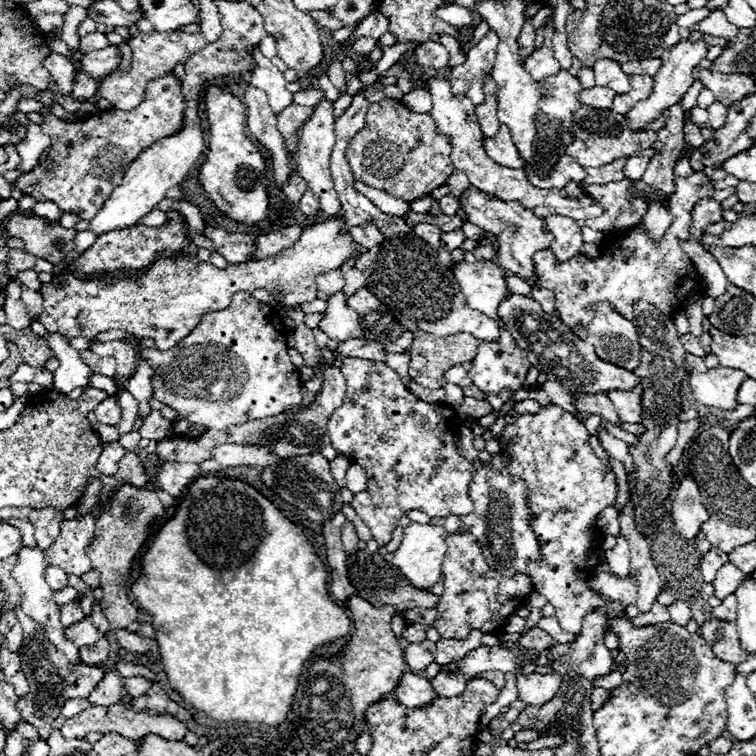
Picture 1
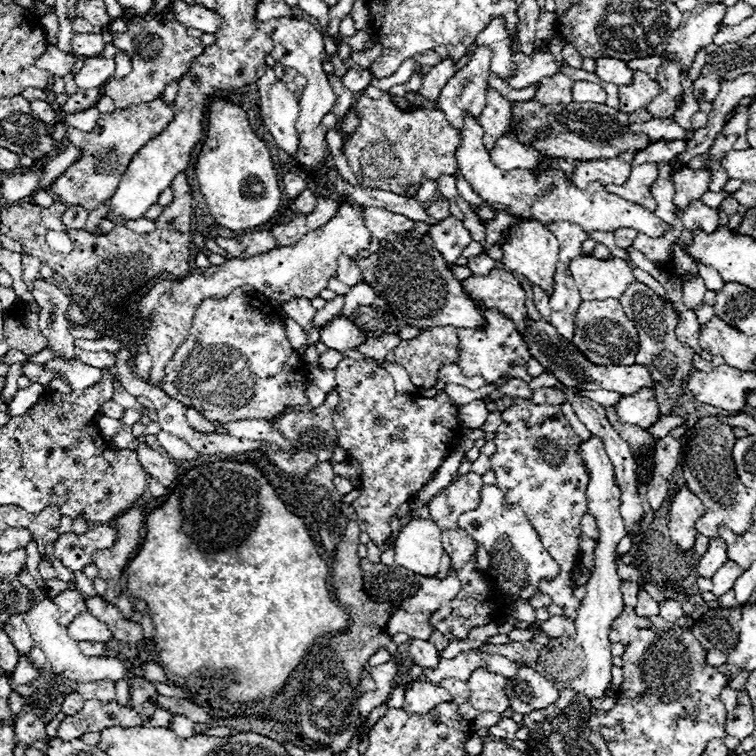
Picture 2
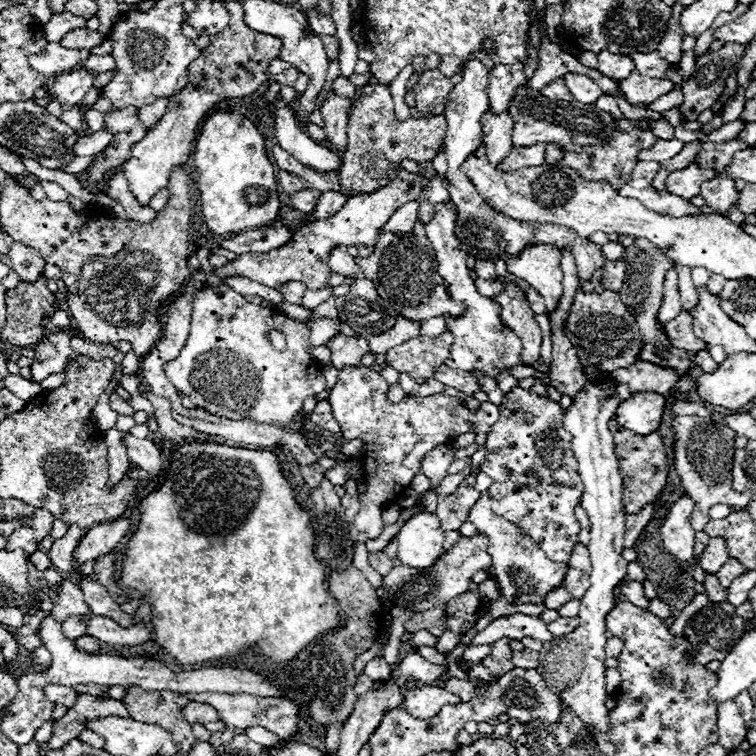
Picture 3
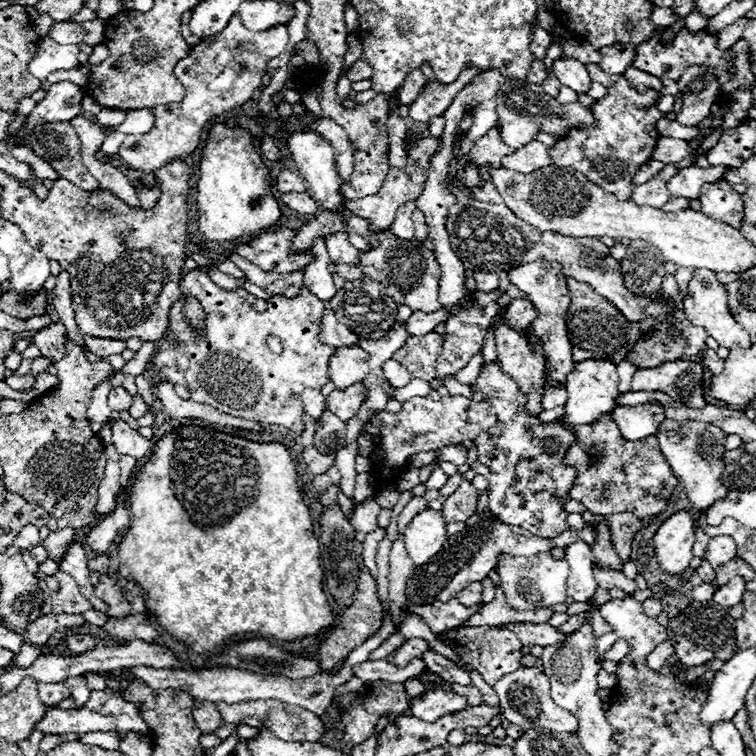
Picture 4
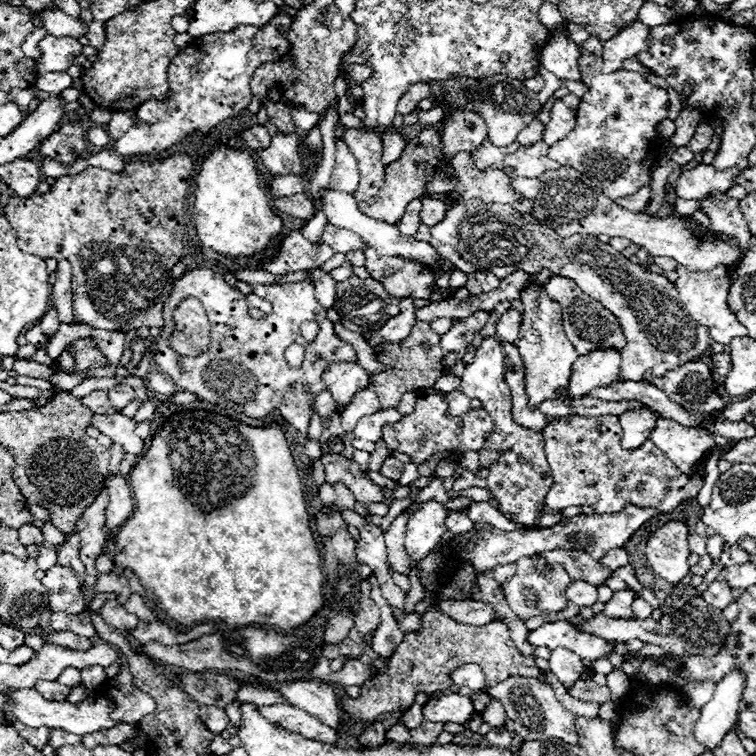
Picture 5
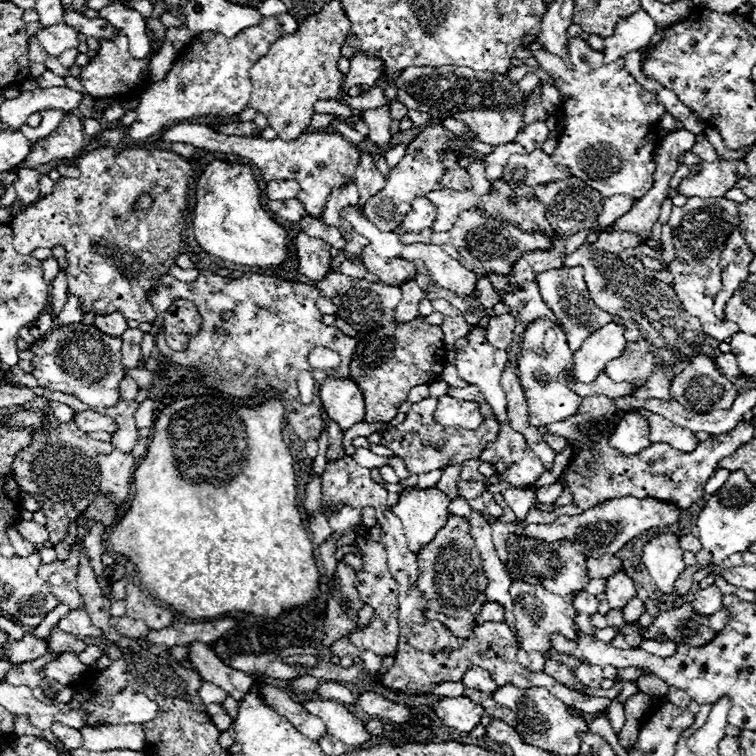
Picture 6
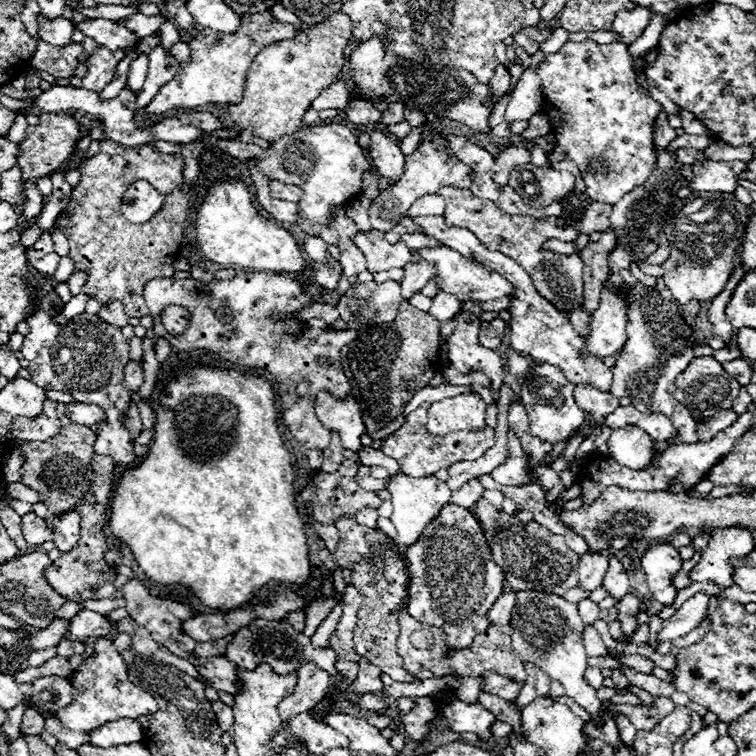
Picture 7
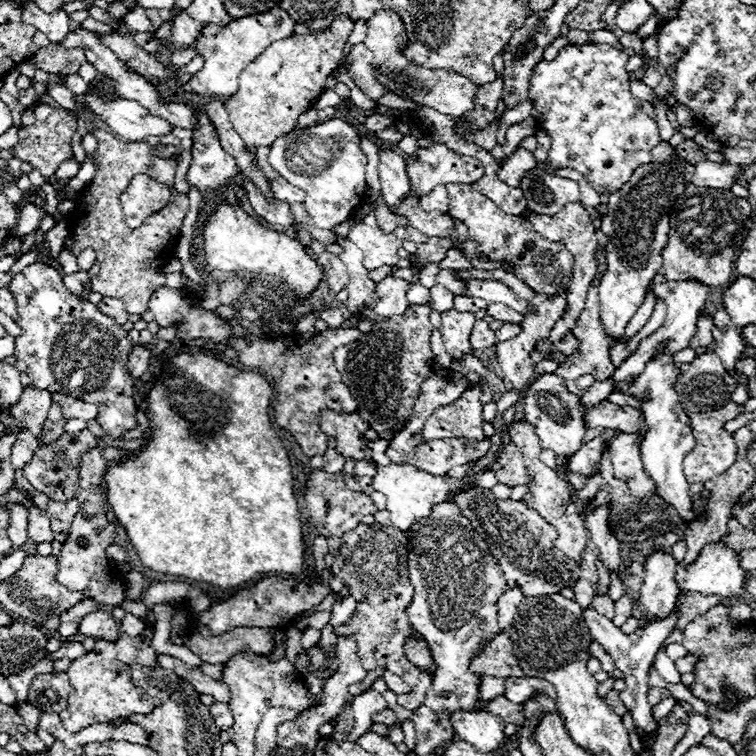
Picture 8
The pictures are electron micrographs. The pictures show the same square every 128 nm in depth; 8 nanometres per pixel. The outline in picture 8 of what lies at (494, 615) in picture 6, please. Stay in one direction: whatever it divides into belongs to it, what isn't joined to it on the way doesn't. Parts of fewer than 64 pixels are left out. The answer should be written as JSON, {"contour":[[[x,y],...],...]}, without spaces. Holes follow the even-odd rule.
{"contour":[[[512,588],[510,592],[502,594],[502,600],[498,602],[498,624],[502,630],[512,624],[516,608],[522,604],[522,600],[524,600],[524,592],[520,588]]]}

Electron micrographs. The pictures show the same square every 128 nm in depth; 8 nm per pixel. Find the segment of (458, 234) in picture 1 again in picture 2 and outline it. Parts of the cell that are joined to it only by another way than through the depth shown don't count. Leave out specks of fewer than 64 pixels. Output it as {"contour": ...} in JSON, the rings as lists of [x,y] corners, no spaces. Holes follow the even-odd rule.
{"contour":[[[446,216],[438,224],[432,224],[428,236],[432,238],[432,242],[438,248],[438,252],[442,254],[442,258],[446,260],[448,268],[452,264],[456,264],[456,260],[462,256],[462,250],[472,242],[470,232],[454,216]]]}

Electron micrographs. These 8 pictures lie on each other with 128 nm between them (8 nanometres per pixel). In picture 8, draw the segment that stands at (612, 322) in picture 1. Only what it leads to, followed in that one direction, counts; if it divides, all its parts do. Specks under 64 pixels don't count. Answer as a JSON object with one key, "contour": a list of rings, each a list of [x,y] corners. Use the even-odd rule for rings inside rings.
{"contour":[[[446,184],[446,189],[450,204],[447,213],[468,226],[470,238],[478,240],[480,256],[494,262],[504,260],[510,266],[512,274],[526,282],[538,294],[556,294],[562,288],[568,288],[574,258],[566,250],[566,246],[546,240],[534,230],[528,220],[506,214],[490,198],[482,198],[482,194],[473,190],[470,184]]]}

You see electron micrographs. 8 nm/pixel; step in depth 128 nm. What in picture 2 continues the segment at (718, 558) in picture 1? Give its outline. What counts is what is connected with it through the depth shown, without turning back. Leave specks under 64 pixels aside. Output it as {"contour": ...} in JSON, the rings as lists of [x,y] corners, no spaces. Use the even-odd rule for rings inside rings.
{"contour":[[[712,538],[708,544],[706,554],[698,562],[698,574],[704,578],[712,578],[714,572],[728,560],[726,556],[726,544],[722,538]]]}

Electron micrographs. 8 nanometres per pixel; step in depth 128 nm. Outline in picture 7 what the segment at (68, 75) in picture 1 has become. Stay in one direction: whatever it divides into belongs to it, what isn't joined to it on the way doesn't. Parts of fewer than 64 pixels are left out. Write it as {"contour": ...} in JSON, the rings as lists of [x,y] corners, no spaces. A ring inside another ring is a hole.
{"contour":[[[42,14],[36,18],[38,26],[40,26],[40,38],[48,44],[54,46],[68,46],[72,44],[72,32],[74,32],[74,24],[66,18],[58,18],[58,20],[46,20]]]}

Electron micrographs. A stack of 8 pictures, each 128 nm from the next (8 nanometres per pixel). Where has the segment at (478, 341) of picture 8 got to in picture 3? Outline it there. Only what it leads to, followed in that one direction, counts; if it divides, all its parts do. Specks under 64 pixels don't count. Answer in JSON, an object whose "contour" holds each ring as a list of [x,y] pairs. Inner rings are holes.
{"contour":[[[532,288],[526,290],[526,300],[528,300],[528,304],[530,304],[530,308],[532,308],[534,314],[544,314],[546,312],[542,296],[538,296],[538,292],[534,292]]]}

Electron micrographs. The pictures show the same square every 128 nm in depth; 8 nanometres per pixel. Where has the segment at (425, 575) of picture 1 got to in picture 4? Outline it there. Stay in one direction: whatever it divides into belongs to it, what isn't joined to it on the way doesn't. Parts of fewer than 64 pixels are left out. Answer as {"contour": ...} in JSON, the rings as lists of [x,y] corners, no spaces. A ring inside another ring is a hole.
{"contour":[[[426,508],[416,514],[410,528],[404,530],[404,544],[416,566],[426,564],[446,542],[446,520],[442,512]]]}

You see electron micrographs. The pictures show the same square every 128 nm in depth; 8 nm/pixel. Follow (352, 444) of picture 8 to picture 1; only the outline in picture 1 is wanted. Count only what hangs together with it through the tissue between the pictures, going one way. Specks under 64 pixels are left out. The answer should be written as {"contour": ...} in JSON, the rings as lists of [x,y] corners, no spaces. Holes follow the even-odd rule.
{"contour":[[[344,292],[330,296],[328,308],[324,310],[324,318],[322,318],[318,328],[324,334],[328,334],[328,338],[332,338],[336,342],[364,336],[364,332],[360,328],[358,314],[346,306],[346,294]]]}

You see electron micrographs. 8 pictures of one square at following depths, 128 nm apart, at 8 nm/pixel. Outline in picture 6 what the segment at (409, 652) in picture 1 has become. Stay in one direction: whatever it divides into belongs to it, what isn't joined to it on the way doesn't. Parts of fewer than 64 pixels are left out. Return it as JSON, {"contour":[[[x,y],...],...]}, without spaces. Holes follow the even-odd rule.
{"contour":[[[470,668],[470,672],[466,672],[466,676],[462,676],[462,684],[466,688],[480,690],[480,692],[496,692],[498,690],[498,684],[492,680],[490,672],[484,672],[484,668]]]}

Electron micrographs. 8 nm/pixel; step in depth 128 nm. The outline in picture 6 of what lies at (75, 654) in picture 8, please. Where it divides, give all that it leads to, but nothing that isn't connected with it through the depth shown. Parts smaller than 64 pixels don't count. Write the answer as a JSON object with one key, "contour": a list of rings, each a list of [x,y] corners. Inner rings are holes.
{"contour":[[[54,628],[48,636],[48,646],[52,652],[56,654],[64,654],[64,652],[74,652],[80,654],[84,650],[84,642],[78,640],[76,636],[70,636],[68,632],[62,632],[60,628]]]}

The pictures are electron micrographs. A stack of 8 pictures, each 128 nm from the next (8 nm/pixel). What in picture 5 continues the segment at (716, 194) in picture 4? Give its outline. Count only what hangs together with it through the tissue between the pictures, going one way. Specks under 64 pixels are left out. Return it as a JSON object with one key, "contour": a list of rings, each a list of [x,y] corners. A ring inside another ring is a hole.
{"contour":[[[710,196],[710,200],[702,200],[700,202],[702,210],[710,216],[712,220],[712,230],[718,236],[732,236],[738,242],[738,254],[740,258],[736,262],[732,262],[726,270],[728,278],[730,278],[730,270],[736,270],[746,254],[746,250],[750,248],[750,232],[746,226],[746,220],[738,208],[738,200],[724,196]]]}

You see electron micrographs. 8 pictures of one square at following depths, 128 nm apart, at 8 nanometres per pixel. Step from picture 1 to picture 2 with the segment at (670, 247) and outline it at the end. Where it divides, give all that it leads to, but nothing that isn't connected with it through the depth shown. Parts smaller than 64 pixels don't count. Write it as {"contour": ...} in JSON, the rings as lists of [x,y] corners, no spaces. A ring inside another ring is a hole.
{"contour":[[[682,168],[678,172],[672,174],[672,182],[674,182],[674,204],[678,208],[686,208],[686,204],[690,204],[692,200],[700,200],[702,194],[708,190],[710,184],[710,170],[690,170],[690,168]],[[580,256],[570,262],[570,272],[578,284],[582,300],[620,298],[630,282],[634,282],[632,268],[622,258],[598,260]]]}

